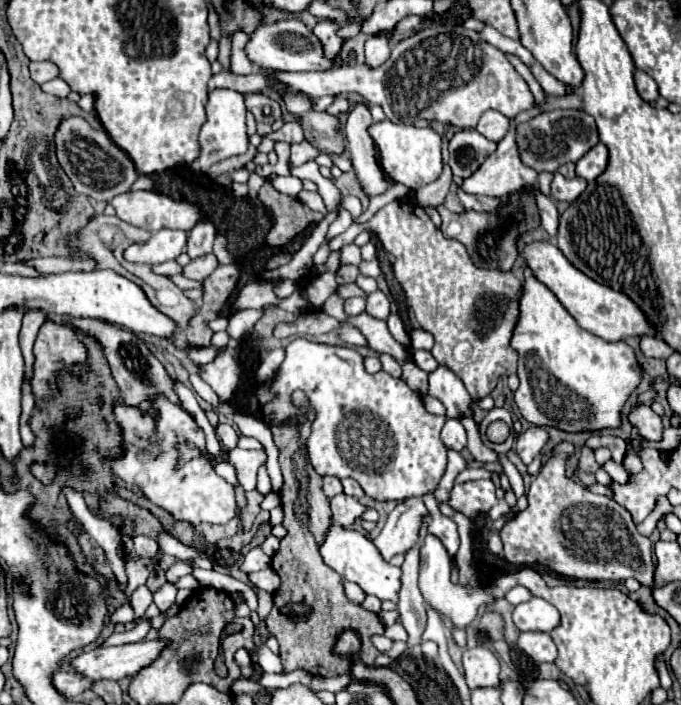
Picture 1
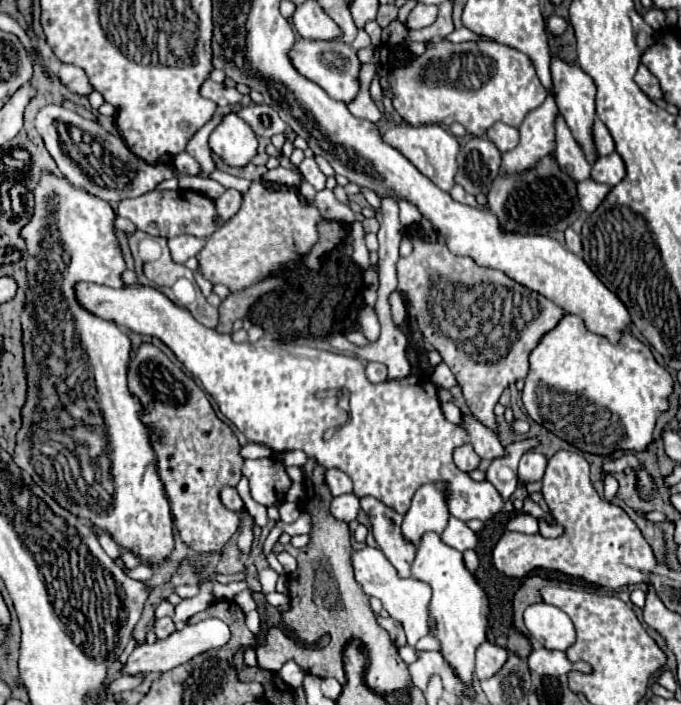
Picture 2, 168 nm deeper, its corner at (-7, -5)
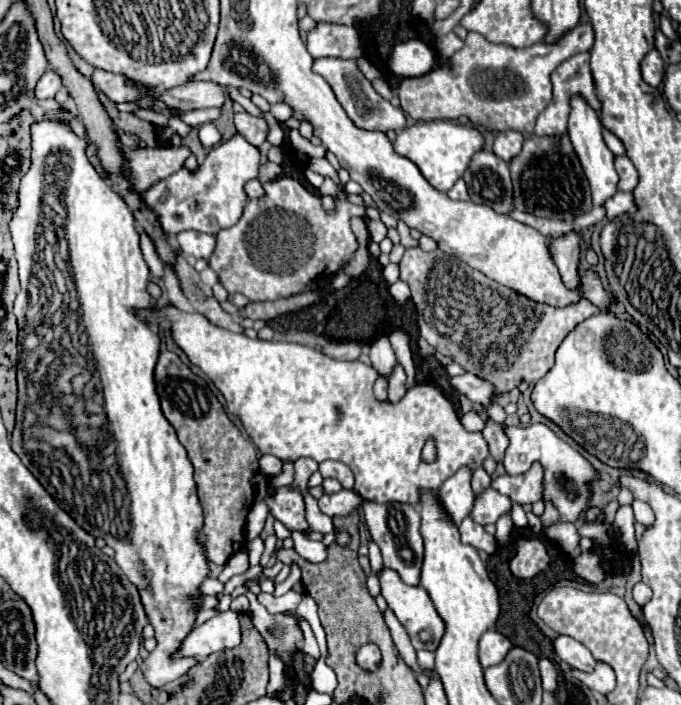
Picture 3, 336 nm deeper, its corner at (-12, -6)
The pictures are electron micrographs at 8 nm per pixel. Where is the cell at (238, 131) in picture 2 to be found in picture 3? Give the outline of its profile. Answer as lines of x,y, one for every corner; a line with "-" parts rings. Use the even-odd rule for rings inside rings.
236,133
232,139
212,149
196,171
182,167
168,179
162,179
160,183
152,185
144,193
144,203
152,207
152,211
158,215
166,233
194,229
216,235
220,229
232,227
244,213
248,201
244,185
250,179
258,177
258,163
260,163
258,149
252,147
240,133

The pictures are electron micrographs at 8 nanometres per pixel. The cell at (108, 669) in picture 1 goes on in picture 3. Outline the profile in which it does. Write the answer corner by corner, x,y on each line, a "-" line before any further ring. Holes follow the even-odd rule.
222,611
216,617
212,617
210,621
198,625
182,643
180,651
176,653
176,657
198,657
198,659
206,659
208,655
228,649
228,647
236,647
242,639
242,631
240,631
240,613
238,611

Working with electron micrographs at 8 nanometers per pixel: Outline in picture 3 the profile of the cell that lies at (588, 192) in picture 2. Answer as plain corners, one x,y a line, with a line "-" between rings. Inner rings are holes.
618,191
614,197
610,197
606,201
606,211
608,211
608,219
614,219
614,217
624,215
624,213
634,213
636,211
634,195

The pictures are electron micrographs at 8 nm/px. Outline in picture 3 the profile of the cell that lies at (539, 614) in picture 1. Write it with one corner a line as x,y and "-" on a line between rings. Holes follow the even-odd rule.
560,635
554,641
554,651
572,669
578,669
578,671
586,671
588,673
588,671
592,671
596,667
596,659
592,657
592,653
580,641
576,641
572,637

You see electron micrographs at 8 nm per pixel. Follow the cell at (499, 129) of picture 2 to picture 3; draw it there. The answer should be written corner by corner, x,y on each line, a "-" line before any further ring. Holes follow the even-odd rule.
510,129
510,131
502,131
502,133
494,139
494,153
496,153
502,161
510,163
510,161
520,153
522,143
524,143
524,135
522,135
522,133
512,131
512,129

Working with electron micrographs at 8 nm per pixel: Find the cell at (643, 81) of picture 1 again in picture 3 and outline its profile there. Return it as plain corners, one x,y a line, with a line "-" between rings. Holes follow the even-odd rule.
656,49
648,51
648,55
642,59
642,79
650,83
652,87
658,87
664,73
664,61

